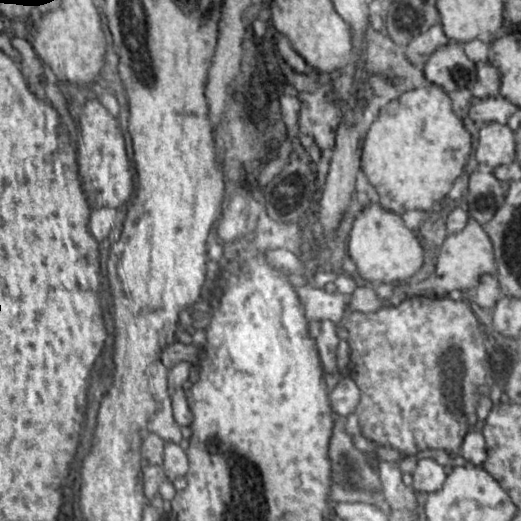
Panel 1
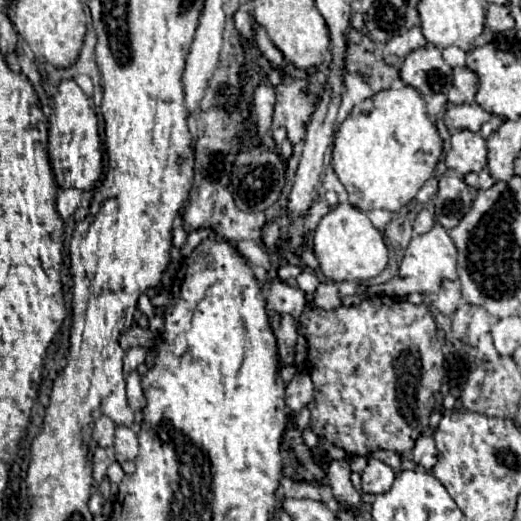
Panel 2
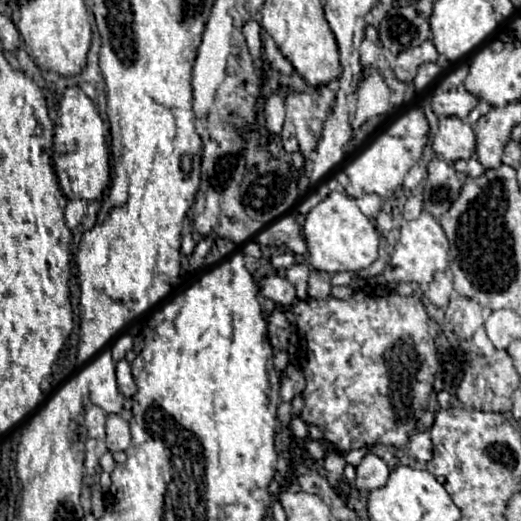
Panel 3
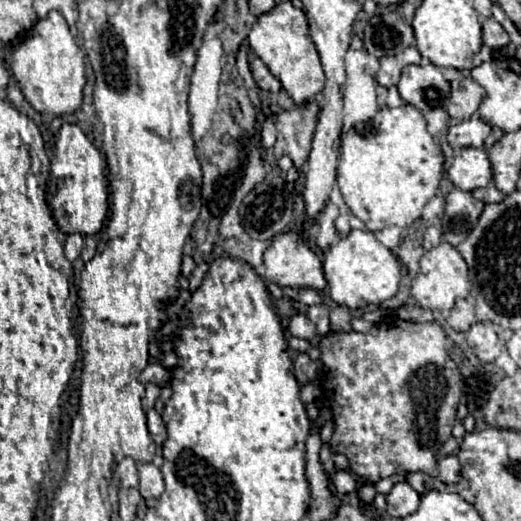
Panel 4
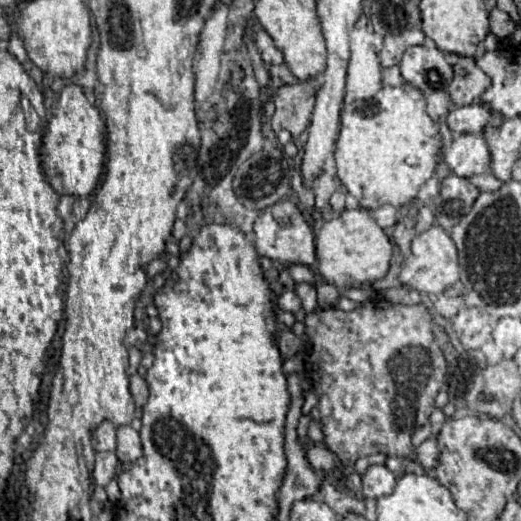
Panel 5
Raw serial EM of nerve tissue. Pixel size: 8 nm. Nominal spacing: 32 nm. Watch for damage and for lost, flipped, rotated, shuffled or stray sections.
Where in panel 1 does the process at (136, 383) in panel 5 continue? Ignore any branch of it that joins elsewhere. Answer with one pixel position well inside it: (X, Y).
(183, 417)

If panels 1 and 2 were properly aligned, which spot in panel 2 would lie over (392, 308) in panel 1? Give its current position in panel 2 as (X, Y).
(352, 307)

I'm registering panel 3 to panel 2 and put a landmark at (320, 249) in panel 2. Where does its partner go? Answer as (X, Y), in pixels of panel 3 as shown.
(310, 238)

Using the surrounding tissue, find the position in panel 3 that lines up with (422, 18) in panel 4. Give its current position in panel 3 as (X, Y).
(440, 13)

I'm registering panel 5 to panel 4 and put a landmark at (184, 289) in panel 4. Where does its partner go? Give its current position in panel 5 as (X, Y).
(174, 255)

